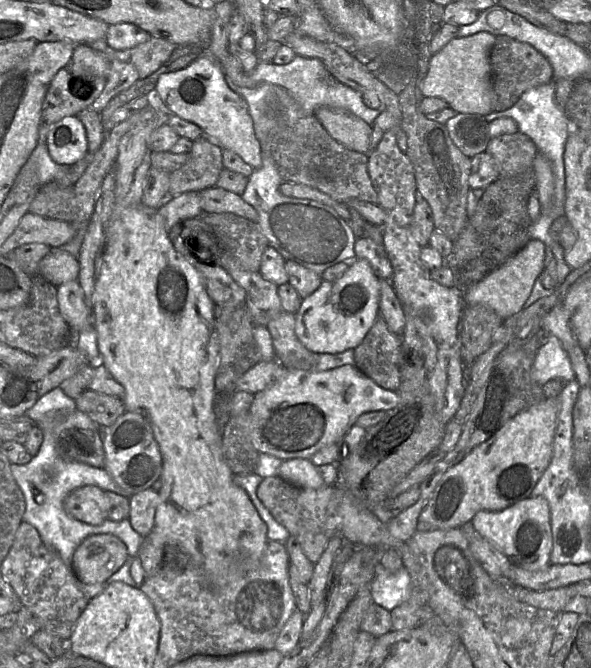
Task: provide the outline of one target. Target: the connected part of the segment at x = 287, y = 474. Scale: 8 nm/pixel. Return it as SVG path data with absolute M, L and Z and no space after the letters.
M310 459L284 460L277 475L287 482L303 488L317 489L326 484L317 466Z

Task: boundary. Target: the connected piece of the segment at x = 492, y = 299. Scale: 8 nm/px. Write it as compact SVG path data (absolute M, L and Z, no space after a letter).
M537 239L529 242L517 253L506 260L483 280L468 289L464 295L464 305L483 305L492 309L503 320L524 309L536 279L544 270L546 245Z

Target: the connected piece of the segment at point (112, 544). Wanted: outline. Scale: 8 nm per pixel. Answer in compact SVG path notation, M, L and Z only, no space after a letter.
M92 534L76 548L72 568L83 584L105 583L129 557L125 544L113 534Z

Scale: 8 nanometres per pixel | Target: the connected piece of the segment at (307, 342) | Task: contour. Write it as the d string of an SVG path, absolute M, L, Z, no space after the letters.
M355 258L345 273L336 280L323 280L319 288L301 300L295 313L295 334L301 344L312 353L335 354L354 349L361 343L379 314L379 278L364 259Z

